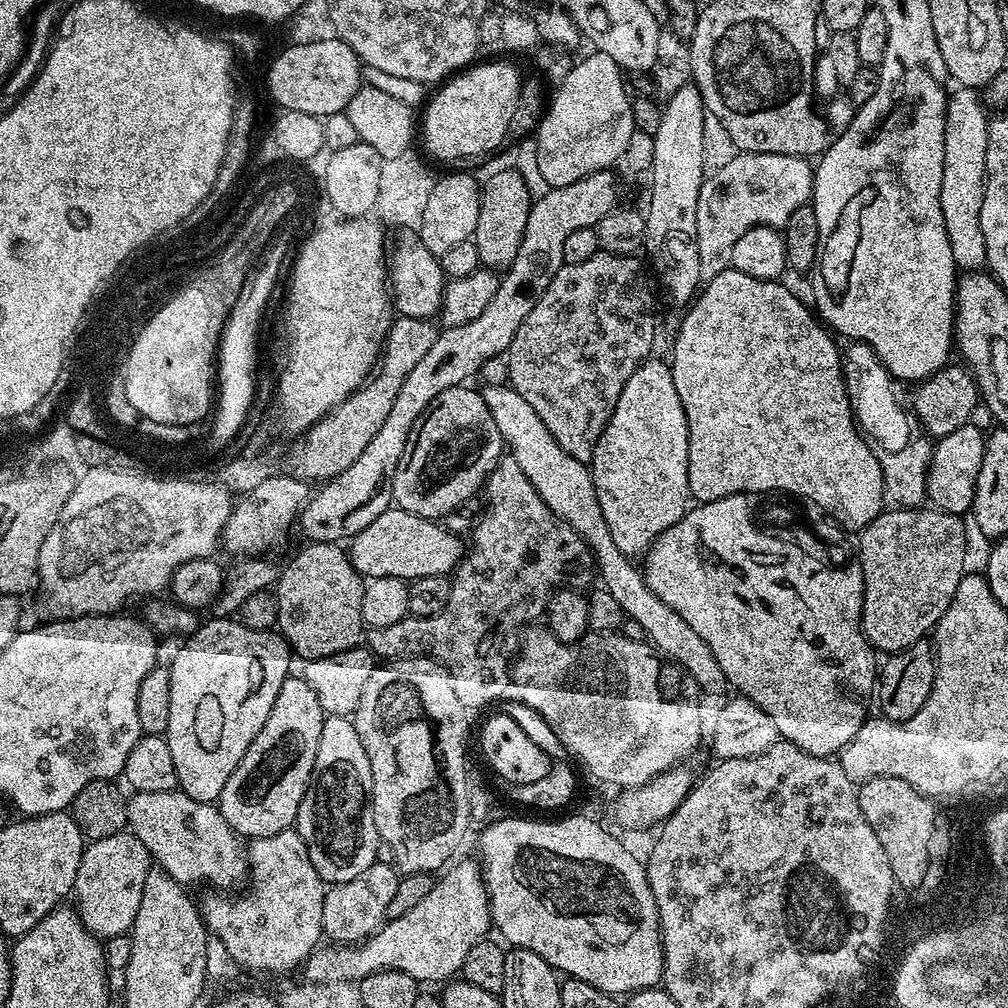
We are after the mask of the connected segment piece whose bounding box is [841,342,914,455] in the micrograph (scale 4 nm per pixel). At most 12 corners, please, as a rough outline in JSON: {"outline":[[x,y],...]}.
{"outline":[[873,348],[845,349],[853,419],[883,453],[913,437],[893,377]]}

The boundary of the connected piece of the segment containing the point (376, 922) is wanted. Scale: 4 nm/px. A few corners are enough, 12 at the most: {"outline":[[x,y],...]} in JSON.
{"outline":[[374,863],[331,885],[324,936],[340,946],[385,923],[398,891],[393,865]]}

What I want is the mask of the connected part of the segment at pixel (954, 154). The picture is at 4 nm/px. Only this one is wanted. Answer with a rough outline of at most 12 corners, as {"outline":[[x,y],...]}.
{"outline":[[977,89],[944,106],[942,218],[960,270],[986,264],[988,121]]}

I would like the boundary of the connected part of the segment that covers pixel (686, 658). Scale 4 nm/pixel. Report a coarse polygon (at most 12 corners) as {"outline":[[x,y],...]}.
{"outline":[[510,386],[482,395],[509,455],[592,549],[601,585],[702,691],[710,646],[618,550],[591,469]]}

